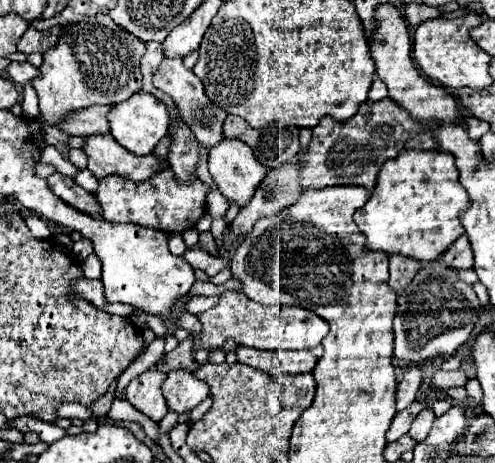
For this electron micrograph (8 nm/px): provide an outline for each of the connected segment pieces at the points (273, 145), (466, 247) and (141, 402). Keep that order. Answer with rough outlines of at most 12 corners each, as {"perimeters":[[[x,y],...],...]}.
{"perimeters":[[[238,115],[224,121],[226,139],[242,139],[268,169],[290,163],[298,129],[270,123],[252,129]],[[462,235],[442,261],[452,269],[472,269],[472,247]],[[150,369],[126,389],[126,401],[158,423],[168,413],[166,373]]]}

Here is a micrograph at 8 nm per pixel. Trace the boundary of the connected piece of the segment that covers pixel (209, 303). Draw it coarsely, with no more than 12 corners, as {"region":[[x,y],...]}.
{"region":[[193,296],[186,305],[188,313],[200,315],[214,307],[220,297]]}

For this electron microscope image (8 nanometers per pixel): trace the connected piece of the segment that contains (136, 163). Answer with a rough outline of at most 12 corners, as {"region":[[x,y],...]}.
{"region":[[110,133],[86,137],[96,179],[130,181],[168,167],[154,155],[132,155]]}

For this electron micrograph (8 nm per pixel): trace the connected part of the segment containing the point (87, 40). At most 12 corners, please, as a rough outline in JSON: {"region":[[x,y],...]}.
{"region":[[108,15],[66,25],[32,79],[44,123],[142,89],[146,45]]}

